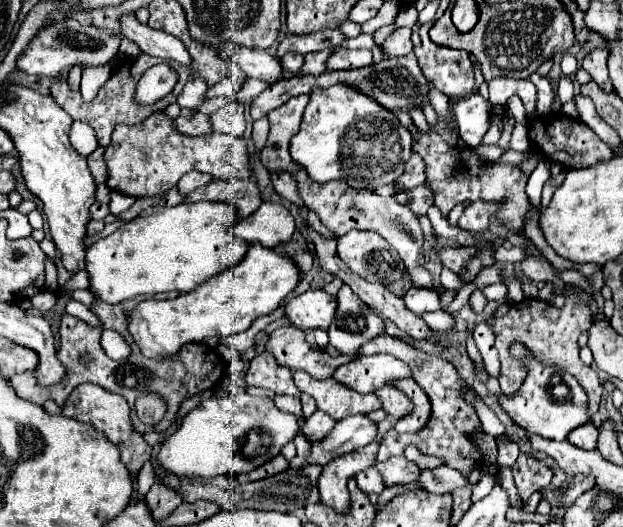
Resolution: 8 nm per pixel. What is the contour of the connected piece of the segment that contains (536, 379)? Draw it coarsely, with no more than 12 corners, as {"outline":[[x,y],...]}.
{"outline":[[522,342],[522,388],[498,398],[526,432],[566,440],[590,422],[588,394],[572,374]]}

